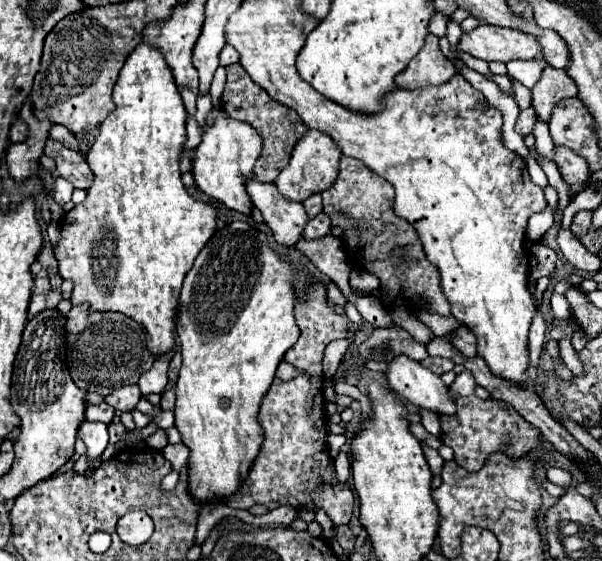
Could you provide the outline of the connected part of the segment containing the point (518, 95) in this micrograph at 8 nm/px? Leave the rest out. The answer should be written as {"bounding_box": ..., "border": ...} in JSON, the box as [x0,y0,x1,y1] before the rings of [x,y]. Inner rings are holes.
{"bounding_box":[511,81,531,109],"border":[[[511,81],[511,87],[513,87],[513,93],[515,93],[515,101],[519,105],[519,109],[527,109],[531,107],[531,89],[523,87],[521,81]]]}

